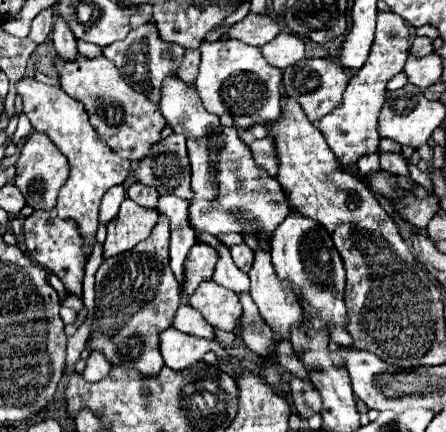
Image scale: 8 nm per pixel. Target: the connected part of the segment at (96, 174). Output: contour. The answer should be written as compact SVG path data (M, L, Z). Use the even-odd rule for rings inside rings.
M24 77L22 81L16 83L16 89L18 95L22 95L24 99L24 113L30 119L32 127L36 131L46 133L70 163L70 177L60 189L56 211L60 219L74 219L78 223L80 235L84 239L84 253L92 255L92 249L96 245L100 199L110 187L124 183L124 179L132 171L132 163L112 153L112 149L108 149L96 137L92 125L88 123L88 115L84 113L84 105L80 105L80 101L72 99L70 95L66 95L60 87L44 85L36 79Z

